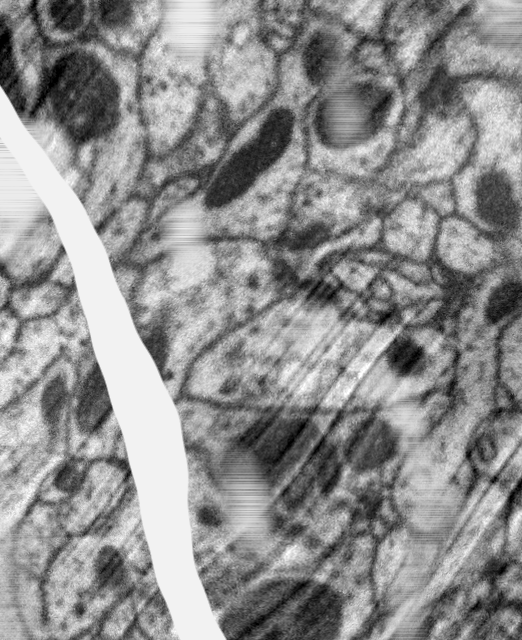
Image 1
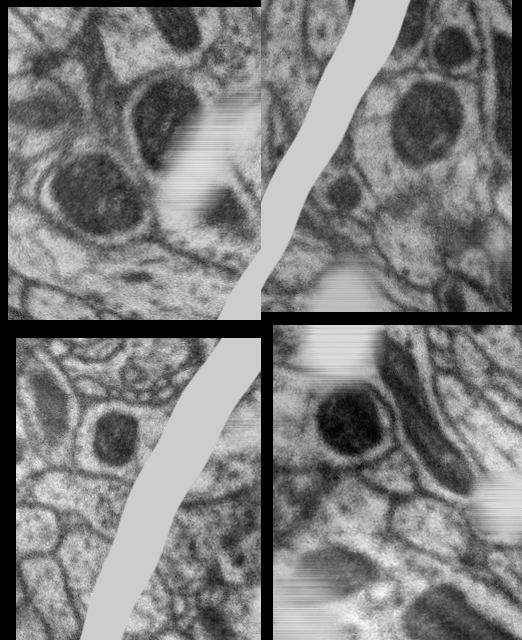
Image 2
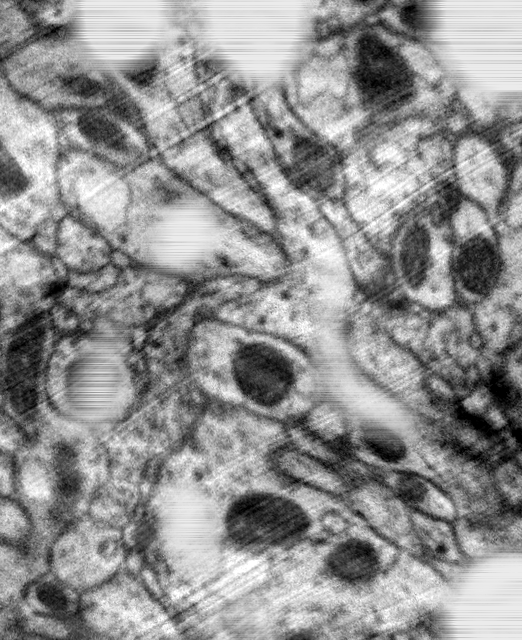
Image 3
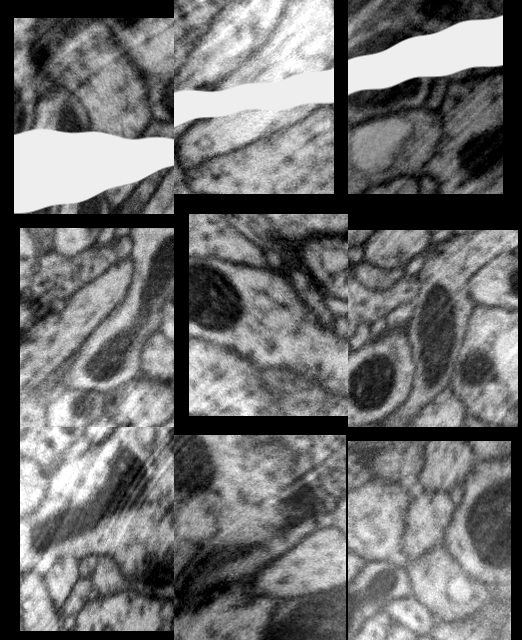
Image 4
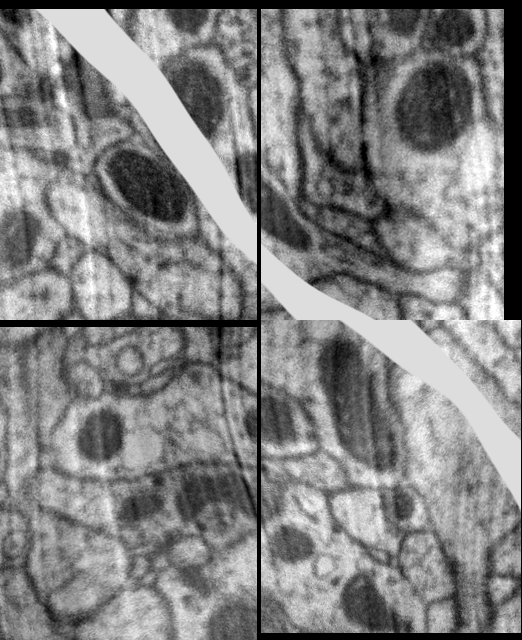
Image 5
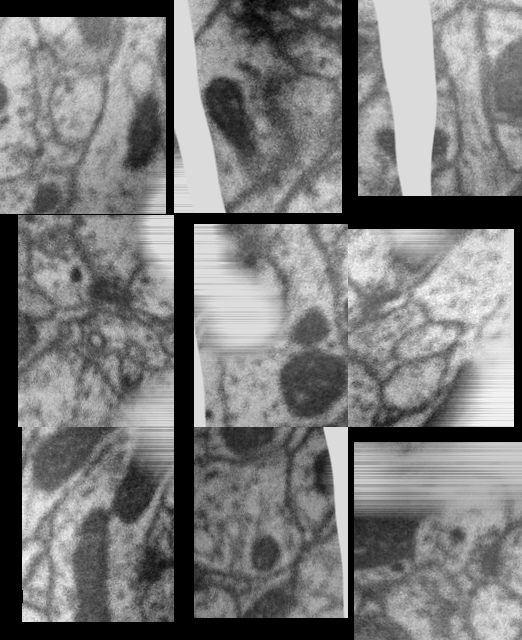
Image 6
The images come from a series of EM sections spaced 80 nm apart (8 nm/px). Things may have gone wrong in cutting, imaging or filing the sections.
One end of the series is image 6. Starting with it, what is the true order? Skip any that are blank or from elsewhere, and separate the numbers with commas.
6, 1, 5, 2, 4, 3

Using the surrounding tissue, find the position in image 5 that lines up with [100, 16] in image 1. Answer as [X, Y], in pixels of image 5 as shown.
[415, 35]

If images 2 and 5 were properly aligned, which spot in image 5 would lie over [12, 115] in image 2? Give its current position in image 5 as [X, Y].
[23, 123]

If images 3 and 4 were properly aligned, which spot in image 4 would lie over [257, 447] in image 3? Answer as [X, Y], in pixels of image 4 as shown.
[215, 376]

